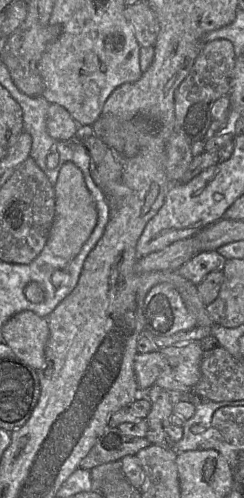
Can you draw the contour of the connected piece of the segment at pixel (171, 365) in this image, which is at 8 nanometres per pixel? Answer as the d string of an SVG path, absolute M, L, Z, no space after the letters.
M184 341L159 350L167 359L166 370L155 384L169 392L190 392L200 380L201 341Z

